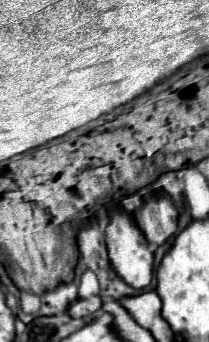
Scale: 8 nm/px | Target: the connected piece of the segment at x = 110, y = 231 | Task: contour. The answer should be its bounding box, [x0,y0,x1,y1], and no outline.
[105,211,153,289]

